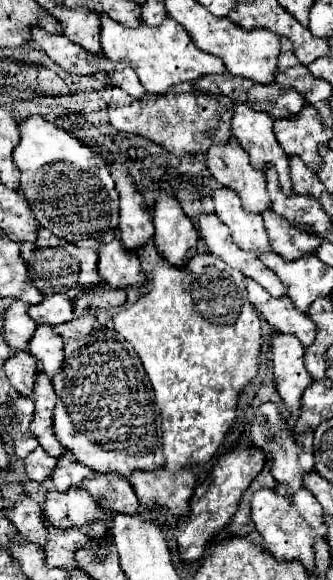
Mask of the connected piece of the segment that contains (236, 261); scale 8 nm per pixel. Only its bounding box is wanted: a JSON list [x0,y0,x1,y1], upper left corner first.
[197,212,287,296]

